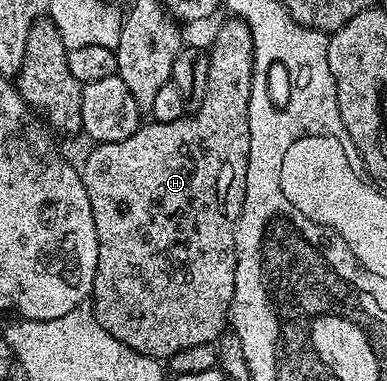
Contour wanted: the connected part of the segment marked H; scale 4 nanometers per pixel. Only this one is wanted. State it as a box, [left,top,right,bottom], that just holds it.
[79,17,253,360]

